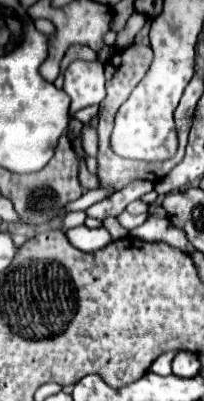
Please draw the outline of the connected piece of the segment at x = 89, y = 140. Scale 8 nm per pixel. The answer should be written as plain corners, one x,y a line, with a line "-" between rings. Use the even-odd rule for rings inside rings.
84,127
82,147
84,147
84,151
88,151
88,155
96,157
96,153
98,153
98,137
96,137
96,129
94,127

